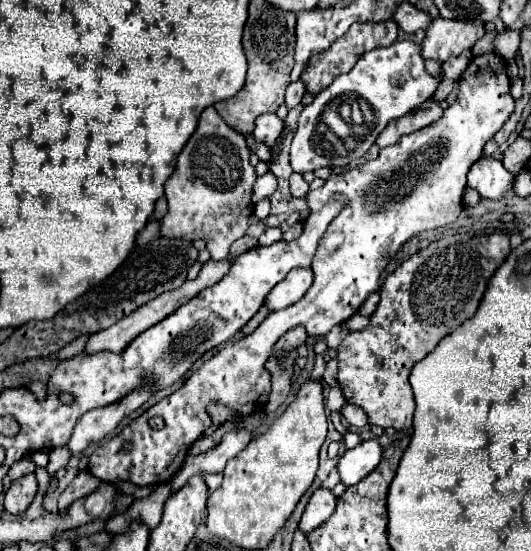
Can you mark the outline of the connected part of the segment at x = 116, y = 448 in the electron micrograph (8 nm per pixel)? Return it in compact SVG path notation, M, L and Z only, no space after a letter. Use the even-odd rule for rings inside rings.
M498 54L474 56L470 66L466 68L464 76L460 78L458 86L460 86L460 92L458 92L456 102L444 110L444 116L440 120L436 120L428 128L422 128L414 134L402 136L394 146L382 148L376 160L370 160L370 162L366 162L366 164L362 164L362 166L358 166L350 172L340 174L340 176L330 176L322 188L308 192L306 200L308 200L310 212L316 212L318 207L323 207L334 194L348 196L348 204L332 220L332 224L328 226L324 238L320 240L320 248L318 248L318 252L314 256L314 262L312 262L314 284L310 286L310 290L296 304L288 306L284 310L278 310L278 312L270 312L266 316L266 320L256 328L254 334L244 336L238 342L224 344L224 348L216 356L212 356L208 362L204 362L204 366L200 370L196 370L180 390L176 390L168 398L154 404L142 416L132 420L106 446L98 448L90 456L90 472L96 478L100 478L104 482L130 480L138 486L168 482L178 472L178 468L182 466L192 442L198 440L202 436L202 432L208 426L214 424L212 416L206 412L206 406L210 402L222 402L232 412L244 414L244 416L264 410L264 406L268 402L268 396L270 396L270 374L264 368L264 364L270 358L272 346L276 344L276 340L280 336L284 336L288 330L292 330L294 326L300 326L300 324L308 330L308 334L312 338L326 336L334 326L344 324L348 318L352 318L370 294L380 292L380 286L382 286L380 276L386 270L386 266L390 264L392 256L398 252L398 248L406 240L420 234L422 230L434 230L434 228L450 226L458 218L458 214L464 208L462 206L462 194L464 194L464 188L466 188L466 174L468 174L470 166L482 156L484 144L502 128L502 124L508 120L508 116L514 110L514 98L510 96L510 80L508 80L508 74L506 74L506 62ZM152 416L162 416L164 418L166 424L164 424L162 430L152 430L150 428L148 420ZM124 440L132 442L130 452L120 452L120 446L122 446Z

